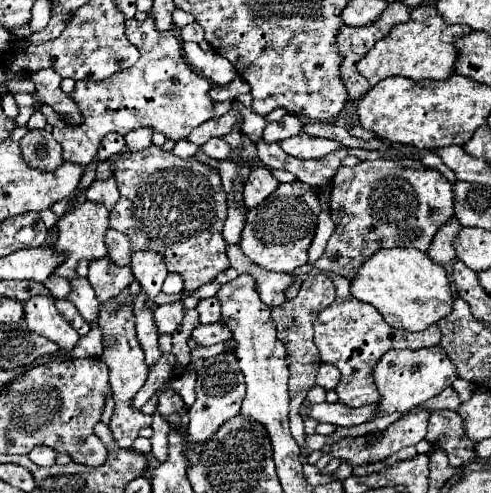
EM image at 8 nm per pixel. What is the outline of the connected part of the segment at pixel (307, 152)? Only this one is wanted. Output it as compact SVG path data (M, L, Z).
M307 133L295 135L291 139L285 139L279 143L281 149L293 157L299 159L321 159L323 155L329 155L341 147L341 143L333 139L321 139L321 137L311 137Z

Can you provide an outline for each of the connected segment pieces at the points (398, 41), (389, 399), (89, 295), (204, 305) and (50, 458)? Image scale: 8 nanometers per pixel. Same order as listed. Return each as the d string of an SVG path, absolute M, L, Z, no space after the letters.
M419 5L411 9L411 21L395 25L387 37L375 43L375 47L369 51L365 59L357 63L357 67L361 75L369 81L369 85L377 85L379 81L393 75L409 77L415 81L423 79L441 81L455 73L455 61L459 57L455 41L469 33L471 33L469 27L447 25L433 5Z
M439 345L423 347L417 351L391 349L377 361L371 375L373 375L373 381L381 395L381 399L377 401L377 409L373 413L375 417L411 411L411 409L423 405L433 395L439 395L443 389L451 387L451 383L457 379L455 365L451 363L451 359L445 355L443 347L439 347Z
M79 277L79 279L75 279L75 283L71 283L71 287L75 287L75 291L71 291L71 295L67 299L79 309L79 313L83 315L83 319L89 325L97 325L97 319L99 319L99 301L97 301L89 281Z
M215 297L199 301L197 311L199 311L199 321L201 321L203 325L207 325L207 323L217 323L217 321L221 319L221 307L219 307L219 301L217 301Z
M33 447L29 451L29 459L35 463L35 465L53 465L55 459L57 459L57 451L51 449L51 447Z

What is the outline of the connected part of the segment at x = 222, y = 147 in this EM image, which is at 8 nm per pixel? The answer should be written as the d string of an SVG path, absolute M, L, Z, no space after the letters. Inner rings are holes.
M211 137L203 147L203 153L207 155L207 157L211 157L211 159L229 159L229 155L231 155L231 147L229 147L229 143L223 139L223 137Z

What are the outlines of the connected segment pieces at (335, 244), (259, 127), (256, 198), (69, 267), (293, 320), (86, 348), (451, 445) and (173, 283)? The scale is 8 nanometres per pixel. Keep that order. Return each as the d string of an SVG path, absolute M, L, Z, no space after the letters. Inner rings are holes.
M377 159L363 161L357 167L341 165L335 177L331 179L331 201L329 213L335 223L335 231L327 243L323 257L315 263L317 269L327 273L337 273L347 279L353 279L361 265L381 247L415 247L419 251L427 251L435 233L451 221L453 217L453 183L447 181L437 169L405 169L395 161Z
M243 107L243 117L245 117L243 133L255 143L255 139L259 139L263 135L267 119L261 117L261 115L257 115L257 113L253 113L253 111L249 111L249 109L245 109L245 107Z
M251 171L251 177L243 187L243 203L249 209L257 207L277 189L277 185L279 181L271 175L271 171Z
M85 201L81 205L77 205L75 209L71 209L69 213L65 213L59 219L57 227L59 227L59 237L57 237L57 243L55 243L53 249L57 253L63 253L65 261L53 271L55 277L65 277L65 279L71 281L71 279L77 277L77 267L79 267L81 259L95 261L95 259L107 257L107 247L103 243L103 235L109 229L109 211L101 203Z
M319 273L319 275L311 275L303 281L299 295L295 299L287 299L285 303L271 307L271 323L277 329L279 341L285 343L285 349L287 349L285 361L287 361L287 367L289 367L289 397L291 397L289 421L291 421L291 435L301 449L305 447L305 431L303 431L303 419L299 415L299 407L305 401L307 391L315 385L317 367L321 363L317 347L313 343L313 323L315 323L317 315L333 303L333 299L335 299L335 287L333 287L331 279L323 273Z
M93 326L93 329L79 339L79 347L75 347L75 351L67 351L67 355L81 359L81 357L91 357L97 359L99 351L103 351L103 337L101 337L101 329L98 326Z
M433 411L425 439L433 447L439 447L447 453L451 467L461 467L463 463L475 459L475 443L467 439L463 421L455 411Z
M169 273L161 291L163 293L183 293L183 279L177 273Z

